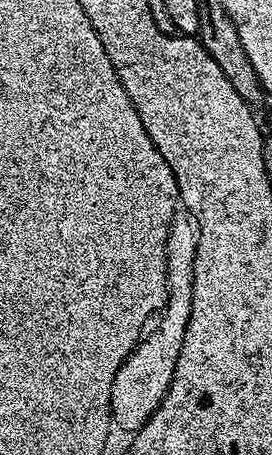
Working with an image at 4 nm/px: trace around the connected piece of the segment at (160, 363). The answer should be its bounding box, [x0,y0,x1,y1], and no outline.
[110,208,198,436]

